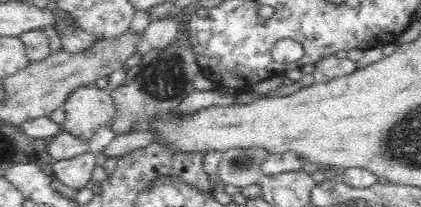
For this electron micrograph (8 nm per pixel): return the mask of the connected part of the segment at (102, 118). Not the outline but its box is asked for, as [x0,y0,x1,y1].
[62,85,116,143]

